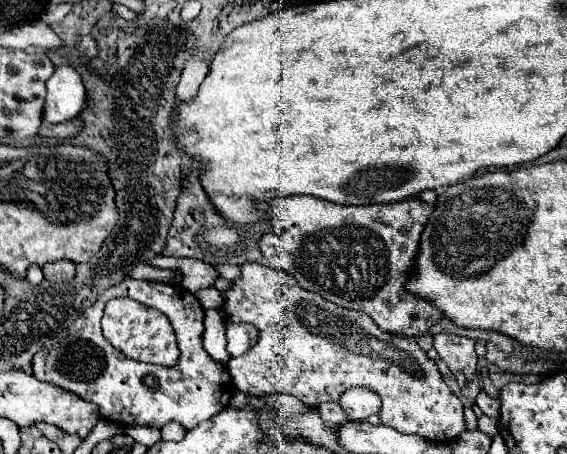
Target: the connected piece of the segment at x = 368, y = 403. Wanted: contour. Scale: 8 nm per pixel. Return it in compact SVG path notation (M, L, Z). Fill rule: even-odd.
M362 388L346 390L338 400L338 404L352 420L368 420L372 414L378 414L380 410L380 398L372 390Z

